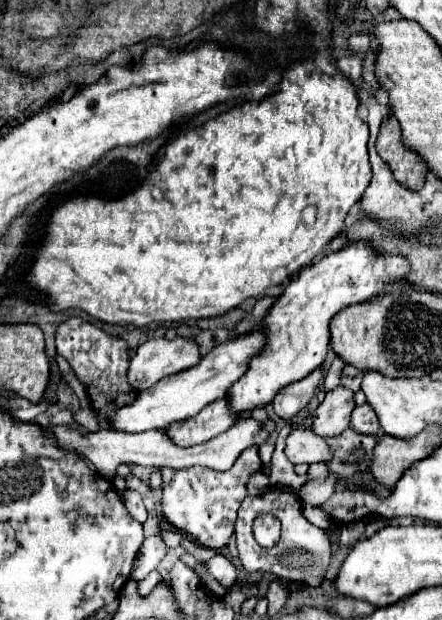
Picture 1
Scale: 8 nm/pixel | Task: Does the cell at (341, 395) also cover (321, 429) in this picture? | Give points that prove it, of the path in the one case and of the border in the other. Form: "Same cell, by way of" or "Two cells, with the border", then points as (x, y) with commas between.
Same cell, by way of (327, 404)

